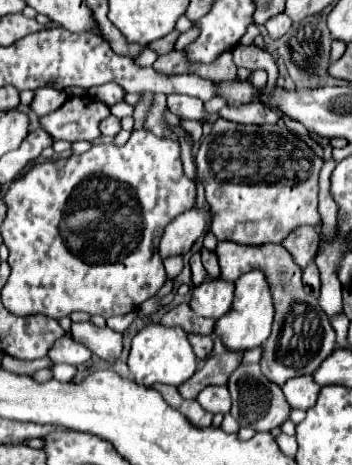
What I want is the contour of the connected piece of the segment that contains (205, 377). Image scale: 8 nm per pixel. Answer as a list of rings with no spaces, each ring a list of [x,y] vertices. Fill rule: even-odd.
[[[214,336],[214,350],[204,360],[204,364],[198,364],[196,374],[190,380],[186,380],[182,386],[178,386],[178,390],[184,398],[190,400],[196,398],[196,394],[210,384],[224,386],[240,362],[242,354],[230,354],[230,350],[226,350],[226,346],[218,342],[218,336]]]

